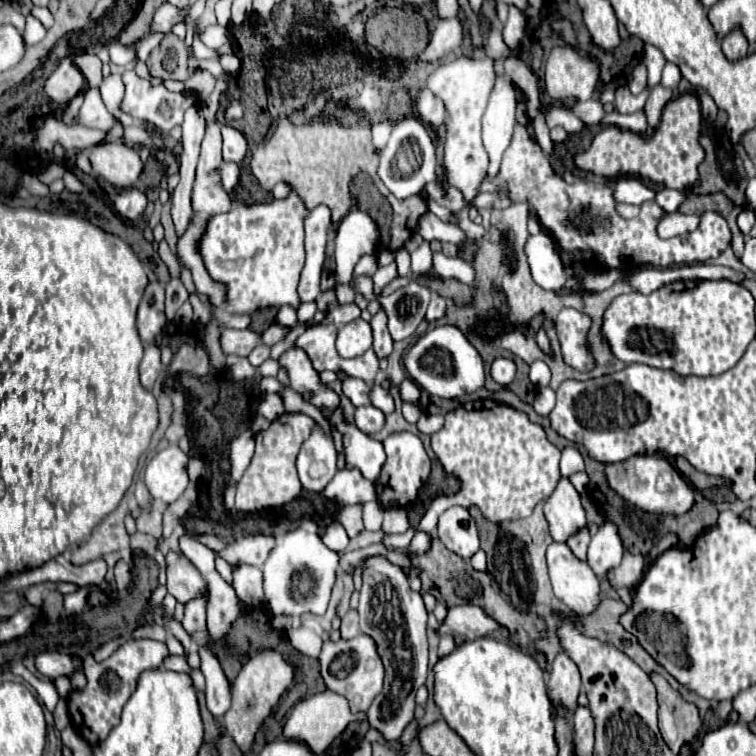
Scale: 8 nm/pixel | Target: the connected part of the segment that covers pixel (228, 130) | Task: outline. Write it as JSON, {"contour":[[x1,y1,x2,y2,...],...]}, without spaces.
{"contour":[[223,125,223,159,241,163,245,153,247,153,247,141,243,133,237,131,235,127]]}

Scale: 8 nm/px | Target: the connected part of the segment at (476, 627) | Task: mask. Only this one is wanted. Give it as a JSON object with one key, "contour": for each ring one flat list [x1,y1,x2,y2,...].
{"contour":[[475,605,449,607,447,617,437,629,437,635,445,635,445,633,457,633,465,639,477,639,477,637,485,637,491,633,493,637,501,641,509,639,507,629,499,627,491,617,487,617,481,611,481,607,475,607]]}

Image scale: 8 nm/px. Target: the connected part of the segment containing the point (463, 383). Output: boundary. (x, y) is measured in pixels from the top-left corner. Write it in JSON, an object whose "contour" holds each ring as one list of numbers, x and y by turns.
{"contour":[[437,325,429,329,425,335,421,335,409,351,403,355,403,365,409,373,409,377,425,391,437,397,453,399,465,393,473,393,483,387,485,373,483,373,483,361,477,353,477,349,469,343,469,339,461,333,455,325]]}

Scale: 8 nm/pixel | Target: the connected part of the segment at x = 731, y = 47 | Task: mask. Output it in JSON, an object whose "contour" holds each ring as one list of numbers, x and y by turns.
{"contour":[[733,29,723,41,721,41,721,49,723,49,723,55,731,61,739,61,747,55,747,39,745,35,739,31,739,29]]}

